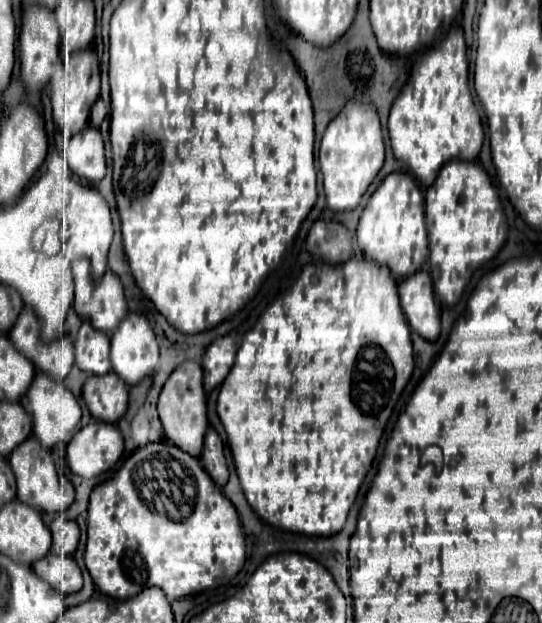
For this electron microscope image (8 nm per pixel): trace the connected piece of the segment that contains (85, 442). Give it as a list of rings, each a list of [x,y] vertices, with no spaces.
[[[90,422],[82,428],[66,448],[66,464],[72,474],[94,478],[108,472],[122,456],[124,440],[114,424]]]

